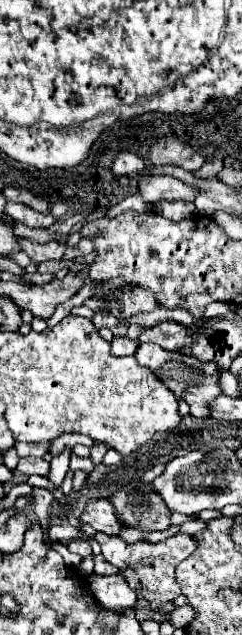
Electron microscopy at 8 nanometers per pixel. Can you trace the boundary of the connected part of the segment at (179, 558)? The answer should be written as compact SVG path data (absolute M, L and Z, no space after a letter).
M97 532L95 538L101 544L101 554L105 556L105 560L119 568L119 574L123 574L131 590L135 590L137 600L145 600L149 604L149 610L157 612L159 608L163 608L167 602L173 602L181 594L179 584L175 582L175 568L179 562L183 562L195 552L197 538L193 534L177 532L171 538L155 542L155 544L147 540L127 544L119 536L107 536L103 532Z

